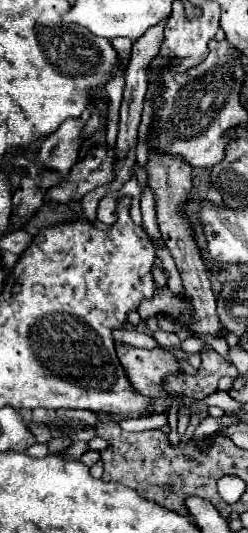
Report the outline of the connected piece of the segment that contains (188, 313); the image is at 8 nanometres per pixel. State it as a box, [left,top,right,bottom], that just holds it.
[137,286,193,328]

